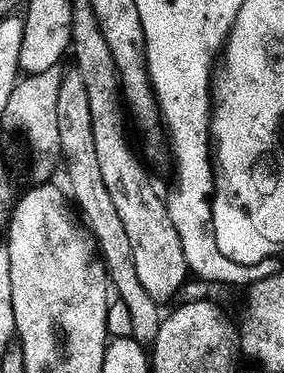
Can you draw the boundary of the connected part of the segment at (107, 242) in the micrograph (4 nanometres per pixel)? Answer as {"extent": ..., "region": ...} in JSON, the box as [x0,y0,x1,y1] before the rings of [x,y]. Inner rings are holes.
{"extent":[85,191,161,345],"region":[[[102,191],[89,195],[85,200],[88,208],[93,212],[91,225],[94,239],[96,240],[102,261],[105,263],[108,279],[111,281],[112,289],[121,296],[122,302],[127,308],[129,319],[125,322],[125,327],[119,330],[120,335],[133,337],[141,345],[150,345],[158,334],[160,326],[161,311],[159,304],[151,299],[141,282],[137,278],[135,266],[131,256],[131,248],[123,223],[117,214],[117,209],[111,197]]]}

